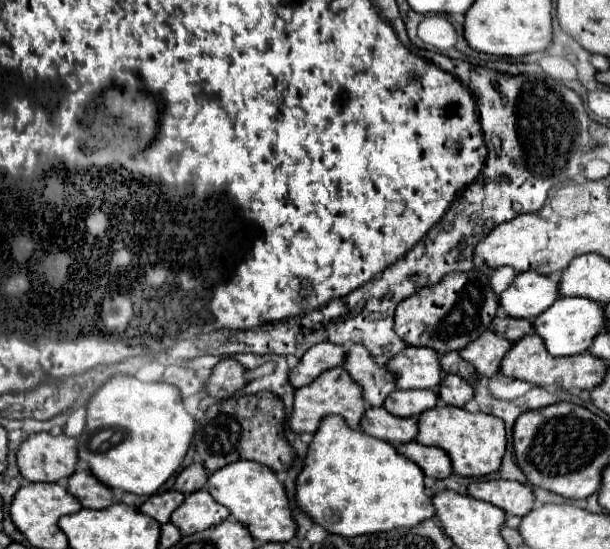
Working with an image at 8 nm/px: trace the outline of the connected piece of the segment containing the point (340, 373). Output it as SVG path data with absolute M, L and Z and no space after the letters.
M330 368L330 370L322 372L308 386L298 388L294 392L294 410L288 416L286 424L296 434L304 434L304 432L314 434L314 430L318 428L318 424L324 416L338 414L346 420L346 424L350 428L358 428L358 424L364 416L364 410L366 410L366 402L362 398L362 388L358 388L358 384L354 384L354 380L350 380L350 376L346 376L346 372L342 368Z

